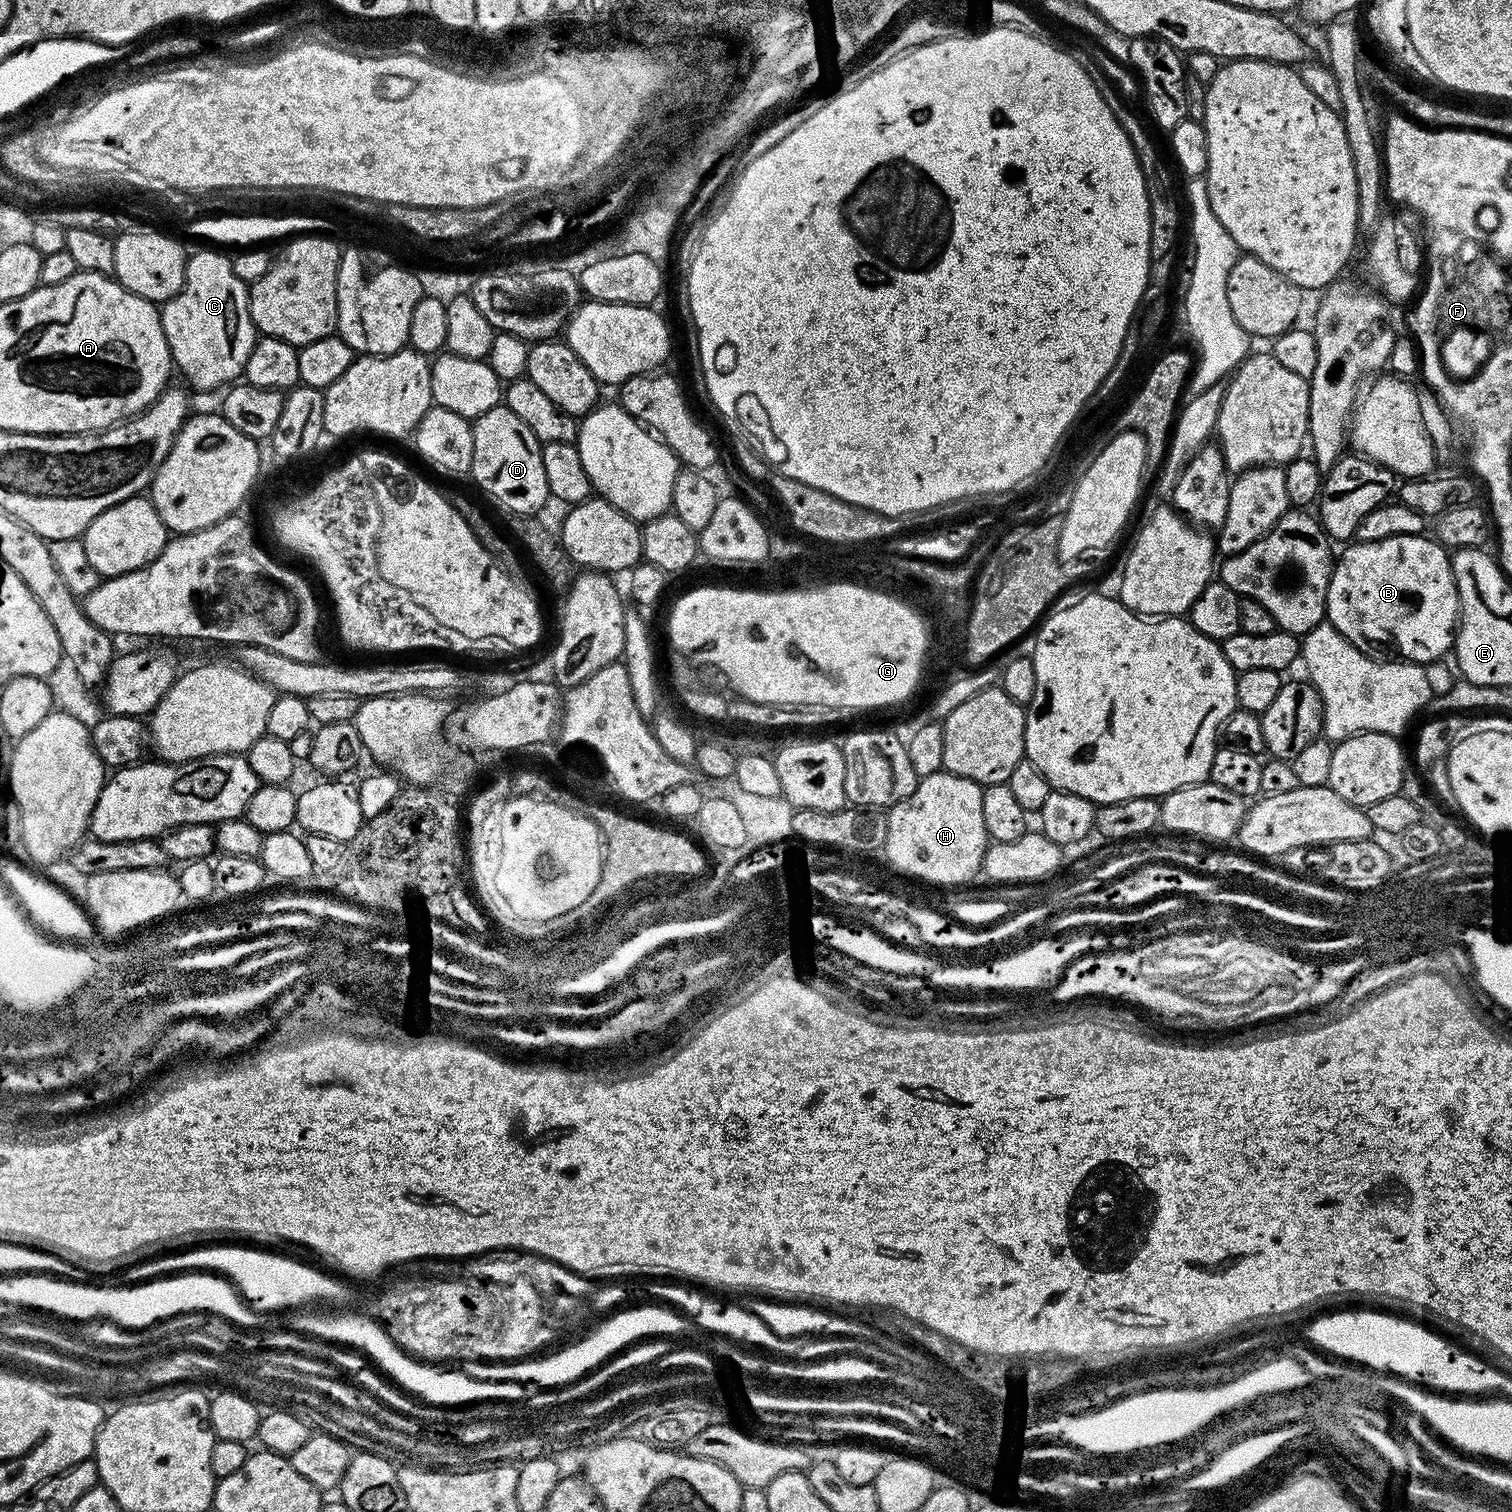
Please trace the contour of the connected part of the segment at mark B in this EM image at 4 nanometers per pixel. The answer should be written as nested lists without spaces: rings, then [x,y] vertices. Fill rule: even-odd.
[[[1427,535],[1419,536],[1395,536],[1394,538],[1382,538],[1378,542],[1352,542],[1347,545],[1348,548],[1344,553],[1339,553],[1338,559],[1335,561],[1332,569],[1332,577],[1330,578],[1330,586],[1326,594],[1326,620],[1327,623],[1335,626],[1350,643],[1360,646],[1363,645],[1363,640],[1373,640],[1376,644],[1389,644],[1394,651],[1397,652],[1397,657],[1403,658],[1405,661],[1413,664],[1423,664],[1431,666],[1439,656],[1449,655],[1450,649],[1454,644],[1454,637],[1460,619],[1460,599],[1458,598],[1458,590],[1454,582],[1454,574],[1452,573],[1452,561],[1450,559],[1449,549],[1435,539],[1429,538]]]

